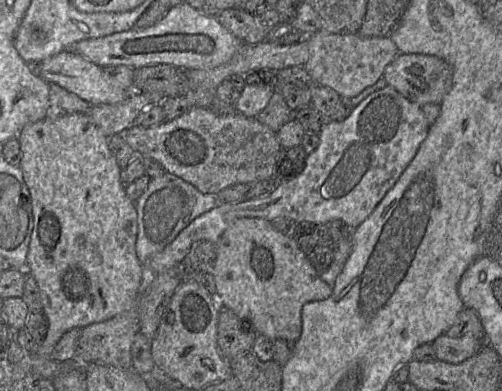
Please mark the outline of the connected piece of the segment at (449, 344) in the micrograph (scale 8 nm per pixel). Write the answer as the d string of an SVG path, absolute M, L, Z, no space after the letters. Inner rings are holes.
M443 334L434 340L432 345L438 360L458 364L475 355L484 343L484 338L472 335L452 338Z

